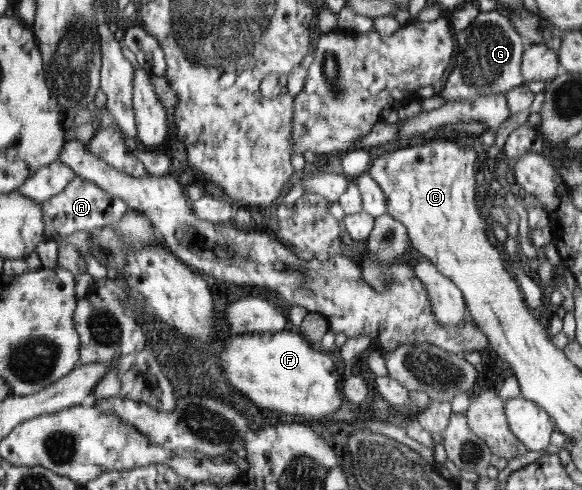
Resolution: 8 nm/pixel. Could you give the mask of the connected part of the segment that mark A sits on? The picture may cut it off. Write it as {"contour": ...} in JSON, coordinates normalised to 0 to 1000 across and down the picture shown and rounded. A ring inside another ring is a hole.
{"contour":[[[136,359],[125,363],[112,388],[84,404],[81,410],[74,412],[72,418],[76,420],[76,449],[81,455],[77,459],[77,478],[88,488],[95,488],[101,482],[119,482],[125,478],[125,473],[132,473],[132,469],[155,471],[156,467],[174,465],[180,459],[198,457],[198,453],[215,437],[220,422],[216,412],[196,404],[189,394],[180,394],[170,380],[155,373],[148,365],[143,367]]]}

